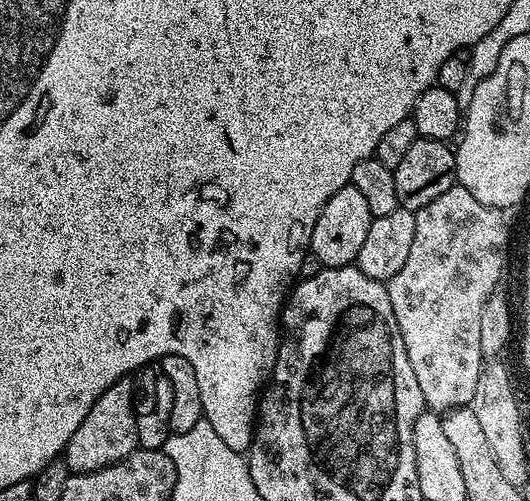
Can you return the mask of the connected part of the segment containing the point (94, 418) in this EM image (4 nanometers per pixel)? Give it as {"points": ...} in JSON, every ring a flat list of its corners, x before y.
{"points":[[126,378,115,382,107,390,103,390,95,406,87,410,87,418,83,418,79,430,71,434,71,442,63,453,63,461,65,460,66,466,70,468,70,473,97,472,127,458,127,454,131,454,133,449,138,447,133,409,134,391,135,384,132,379]]}

